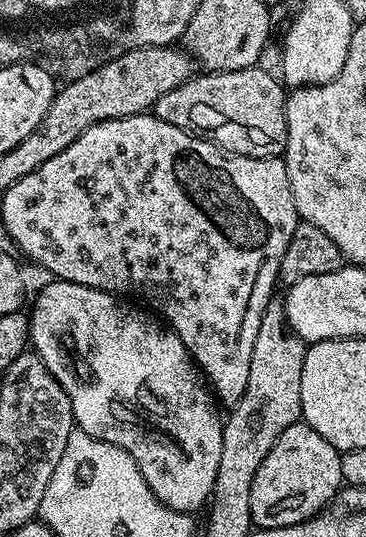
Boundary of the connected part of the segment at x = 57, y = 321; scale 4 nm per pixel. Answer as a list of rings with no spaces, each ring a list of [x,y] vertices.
[[[58,279],[48,280],[48,285],[39,293],[39,298],[35,301],[35,306],[29,309],[30,316],[30,348],[45,363],[45,367],[61,383],[65,395],[69,395],[69,403],[73,407],[73,415],[78,432],[85,435],[93,435],[101,438],[105,443],[113,443],[125,451],[137,463],[145,483],[157,495],[157,499],[163,505],[168,505],[173,511],[194,514],[195,509],[199,509],[208,504],[211,499],[211,493],[215,490],[215,480],[217,479],[217,467],[221,463],[221,439],[223,438],[224,418],[219,417],[215,410],[216,402],[213,400],[213,393],[205,384],[201,376],[201,370],[192,359],[190,351],[181,343],[181,339],[176,333],[172,333],[170,328],[164,327],[150,312],[142,308],[134,309],[126,300],[120,299],[116,294],[106,293],[100,289],[90,289],[81,283],[69,283]]]

